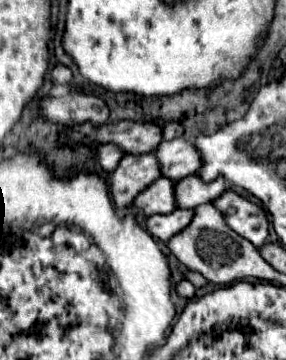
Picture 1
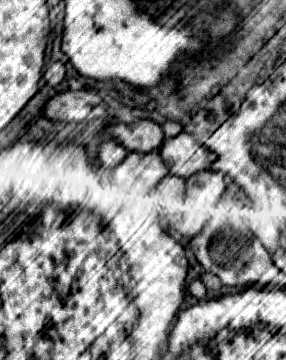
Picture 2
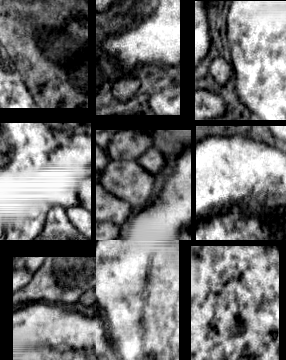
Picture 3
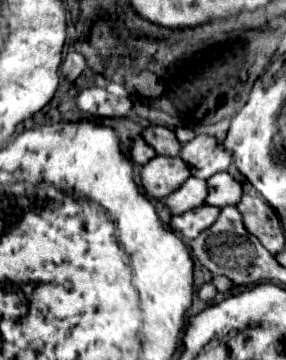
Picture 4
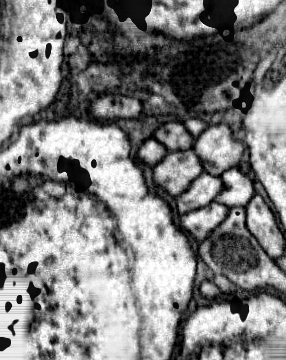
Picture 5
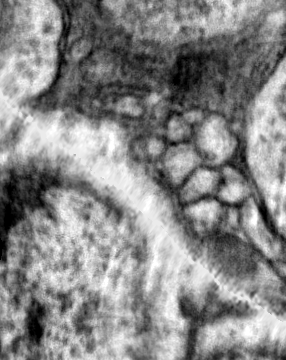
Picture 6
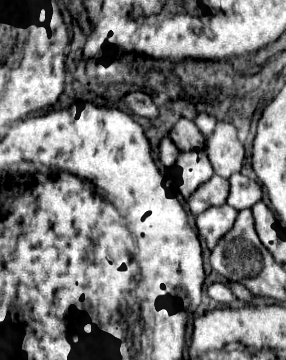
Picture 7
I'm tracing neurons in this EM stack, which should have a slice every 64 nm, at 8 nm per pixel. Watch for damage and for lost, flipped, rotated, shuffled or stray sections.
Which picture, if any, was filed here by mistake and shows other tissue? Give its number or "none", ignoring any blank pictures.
none

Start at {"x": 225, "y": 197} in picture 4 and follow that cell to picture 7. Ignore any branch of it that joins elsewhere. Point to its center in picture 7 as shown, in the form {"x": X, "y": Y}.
{"x": 245, "y": 191}

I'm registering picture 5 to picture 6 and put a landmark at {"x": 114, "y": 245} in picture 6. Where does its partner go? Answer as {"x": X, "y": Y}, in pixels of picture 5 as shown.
{"x": 103, "y": 239}

